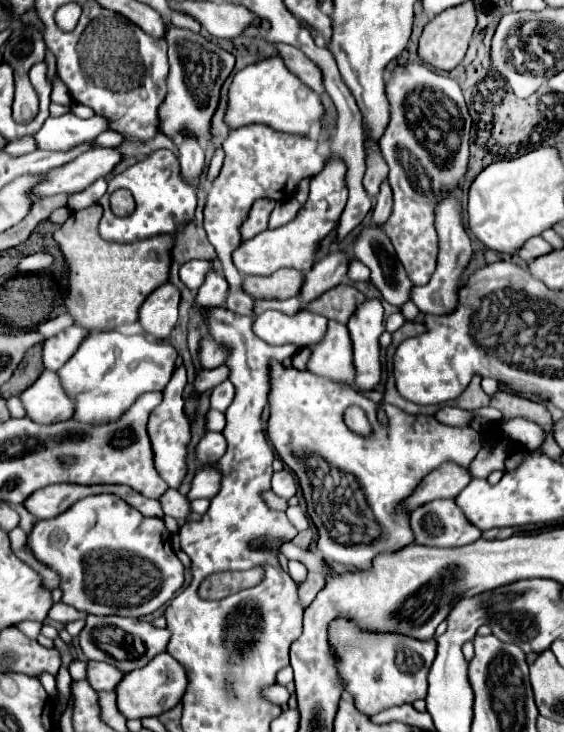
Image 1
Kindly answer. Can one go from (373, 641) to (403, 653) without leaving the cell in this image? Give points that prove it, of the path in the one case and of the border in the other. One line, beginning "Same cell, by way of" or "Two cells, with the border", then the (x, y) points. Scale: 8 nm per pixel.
Same cell, by way of (400, 648)

